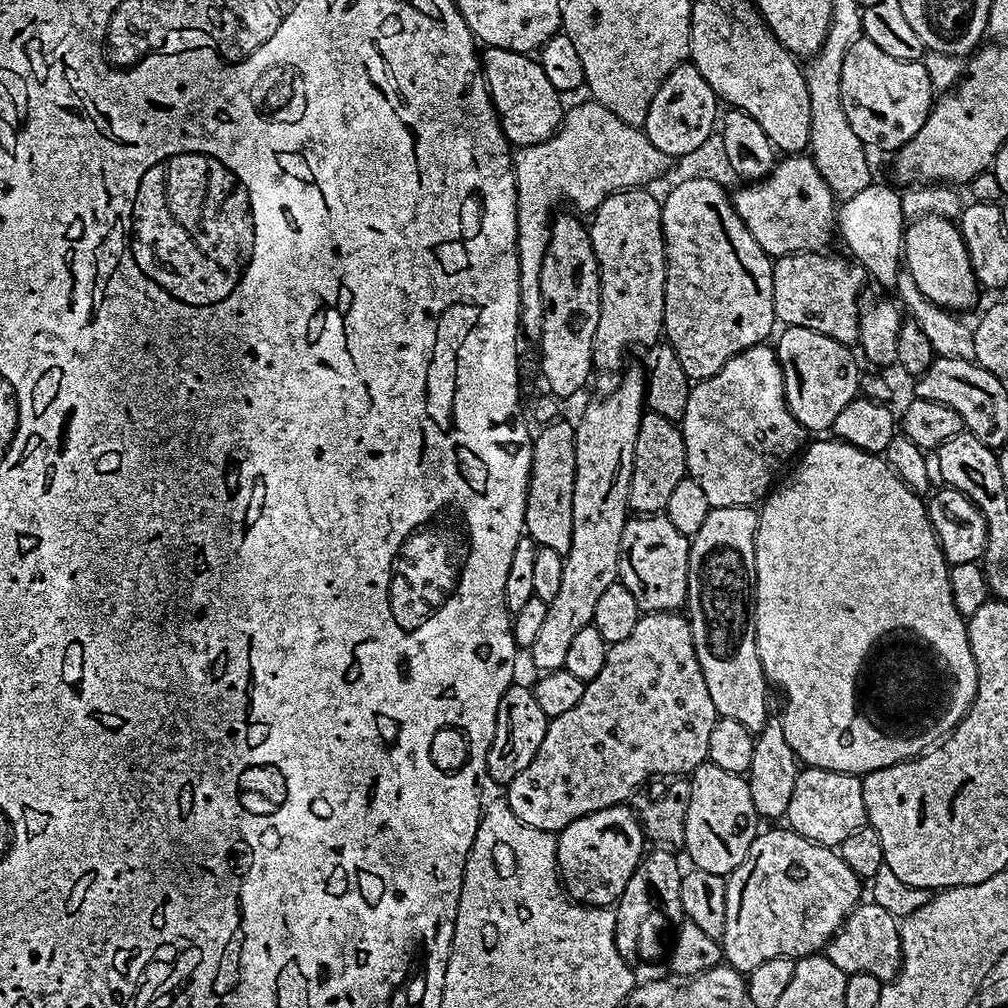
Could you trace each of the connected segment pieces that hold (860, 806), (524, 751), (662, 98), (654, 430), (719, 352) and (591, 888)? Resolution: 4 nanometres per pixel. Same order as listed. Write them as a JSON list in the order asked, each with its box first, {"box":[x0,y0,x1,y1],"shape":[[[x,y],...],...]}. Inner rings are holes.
[{"box":[787,767,868,848],"shape":[[[805,767],[794,782],[794,794],[790,794],[787,827],[810,842],[836,848],[850,834],[854,834],[854,830],[868,824],[860,782],[861,777],[850,772]]]},{"box":[486,682,549,786],"shape":[[[513,682],[502,694],[502,702],[498,702],[498,714],[494,726],[494,738],[490,742],[490,750],[486,758],[486,776],[500,786],[506,786],[530,762],[534,762],[534,754],[538,754],[538,746],[542,746],[542,738],[546,738],[549,717],[538,706],[538,698],[534,698],[532,688],[529,685]]]},{"box":[642,62,718,158],"shape":[[[685,62],[660,81],[648,107],[642,130],[650,142],[658,146],[658,150],[665,152],[669,158],[679,158],[697,149],[714,133],[718,124],[716,104],[718,105],[718,97],[710,82],[702,78],[700,71],[691,62]]]},{"box":[628,411,686,514],"shape":[[[645,411],[638,426],[638,442],[634,442],[634,466],[630,474],[628,507],[636,514],[663,513],[666,502],[674,494],[678,482],[686,478],[686,442],[683,431],[670,418]]]},{"box":[660,176,778,382],"shape":[[[708,176],[690,178],[689,181],[682,182],[680,185],[669,187],[667,192],[668,197],[663,197],[660,206],[660,225],[664,231],[664,259],[666,261],[663,335],[666,337],[668,345],[674,350],[674,354],[678,354],[678,362],[682,362],[682,370],[686,370],[689,381],[695,382],[718,374],[718,370],[722,370],[722,366],[726,366],[726,362],[730,362],[730,358],[734,358],[739,352],[750,346],[765,343],[773,335],[772,327],[777,327],[778,324],[774,314],[773,261],[762,250],[762,246],[758,246],[758,242],[754,242],[754,234],[750,234],[750,230],[742,222],[742,218],[736,212],[736,207],[732,205],[729,193],[724,193],[727,192],[725,185],[720,184],[716,179]]]},{"box":[556,803,646,906],"shape":[[[627,803],[615,804],[586,814],[570,822],[556,836],[556,870],[568,899],[589,906],[612,906],[620,899],[622,890],[626,890],[630,874],[634,874],[646,851],[646,837],[644,829],[640,827],[640,817],[628,807]]]}]

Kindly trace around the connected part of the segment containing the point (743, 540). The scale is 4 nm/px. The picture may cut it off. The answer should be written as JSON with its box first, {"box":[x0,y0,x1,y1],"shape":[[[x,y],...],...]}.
{"box":[686,506,770,733],"shape":[[[741,506],[738,508],[714,508],[706,514],[706,522],[702,522],[702,530],[691,537],[688,545],[688,599],[686,601],[686,615],[688,623],[692,625],[692,637],[694,638],[694,650],[698,654],[698,666],[702,670],[702,678],[706,678],[706,690],[710,690],[710,702],[714,702],[714,710],[717,717],[725,716],[734,718],[734,722],[742,722],[746,730],[752,733],[760,731],[770,718],[768,712],[768,688],[769,681],[764,675],[764,667],[758,658],[758,642],[756,641],[756,614],[754,611],[754,601],[756,599],[756,525],[758,516],[751,507]]]}

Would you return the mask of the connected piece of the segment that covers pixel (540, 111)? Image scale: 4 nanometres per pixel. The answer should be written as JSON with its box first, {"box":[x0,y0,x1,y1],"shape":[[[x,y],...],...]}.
{"box":[482,47,566,145],"shape":[[[485,47],[482,52],[482,71],[495,115],[509,145],[537,144],[554,135],[564,119],[566,109],[560,102],[560,92],[546,78],[539,59],[523,52]]]}

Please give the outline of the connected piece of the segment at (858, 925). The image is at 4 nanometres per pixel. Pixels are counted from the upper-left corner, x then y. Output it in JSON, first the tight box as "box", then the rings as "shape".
{"box":[826,902,902,982],"shape":[[[861,902],[852,909],[844,920],[844,925],[828,942],[826,955],[838,970],[844,973],[874,974],[881,982],[896,979],[902,962],[902,942],[897,917],[892,917],[880,904]]]}

